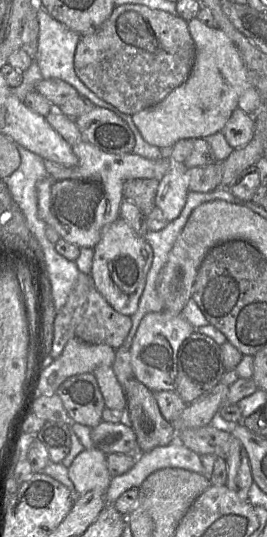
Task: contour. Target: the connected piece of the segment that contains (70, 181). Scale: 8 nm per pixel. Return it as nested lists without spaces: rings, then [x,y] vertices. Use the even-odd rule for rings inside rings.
[[[84,140],[73,145],[72,150],[78,163],[71,178],[55,179],[48,175],[38,182],[38,216],[67,242],[79,248],[94,248],[102,228],[119,218],[124,182],[135,178],[161,180],[170,168],[171,147],[160,148],[162,158],[157,160],[133,153],[107,153]]]

